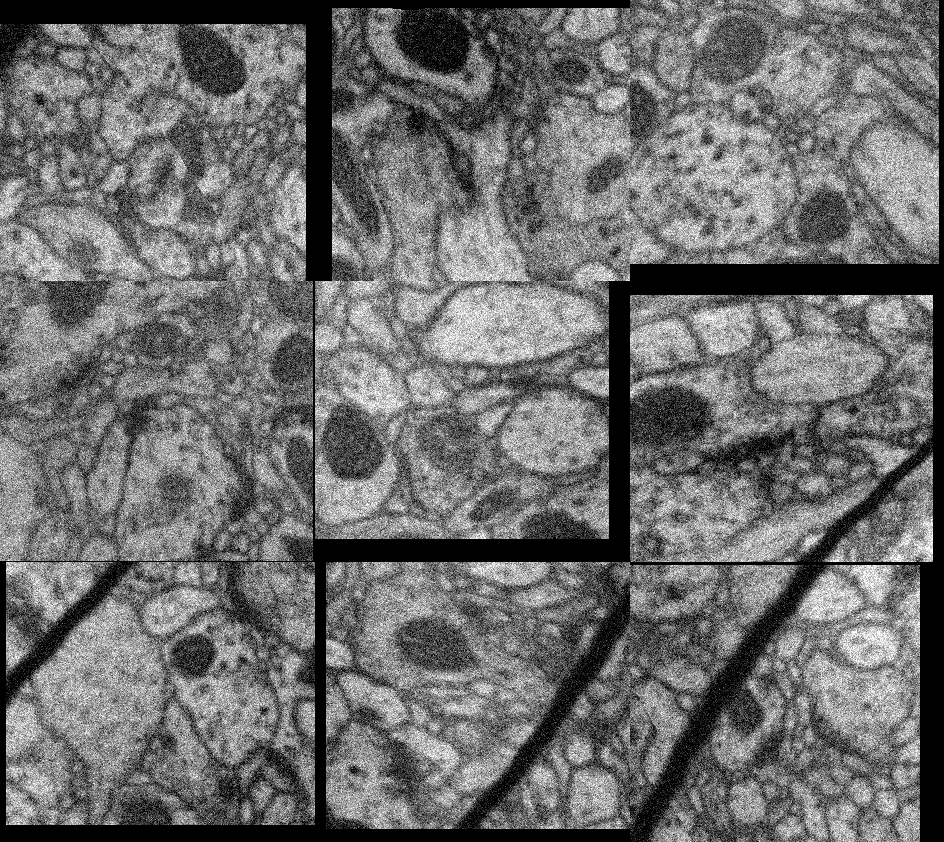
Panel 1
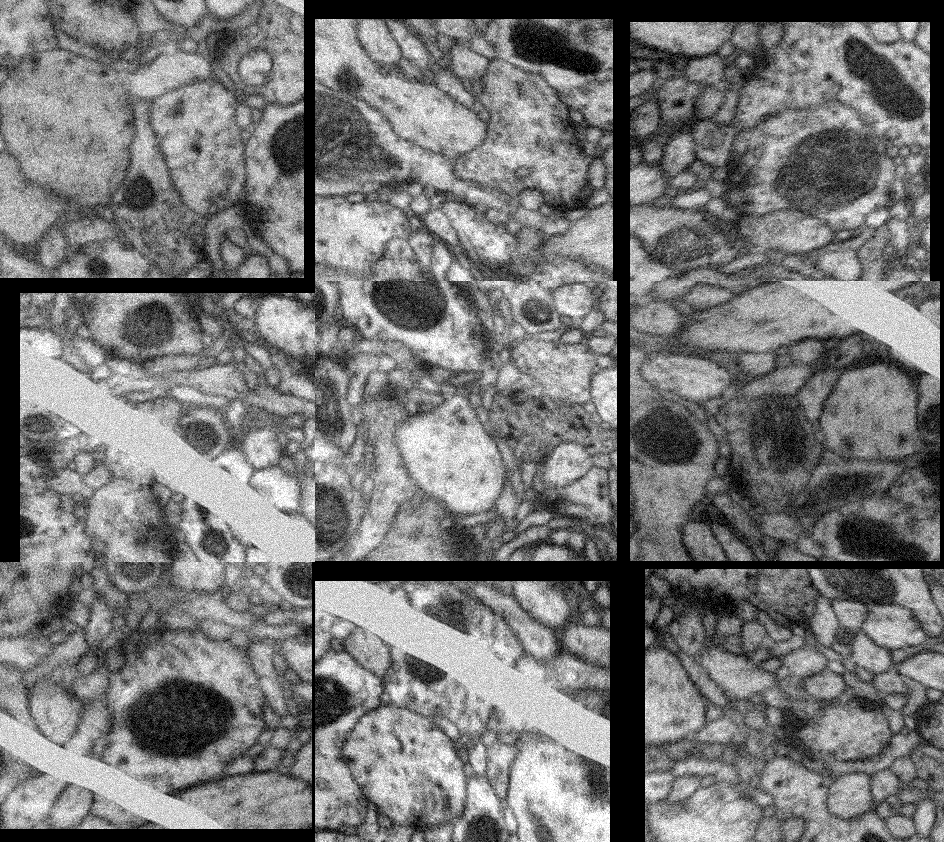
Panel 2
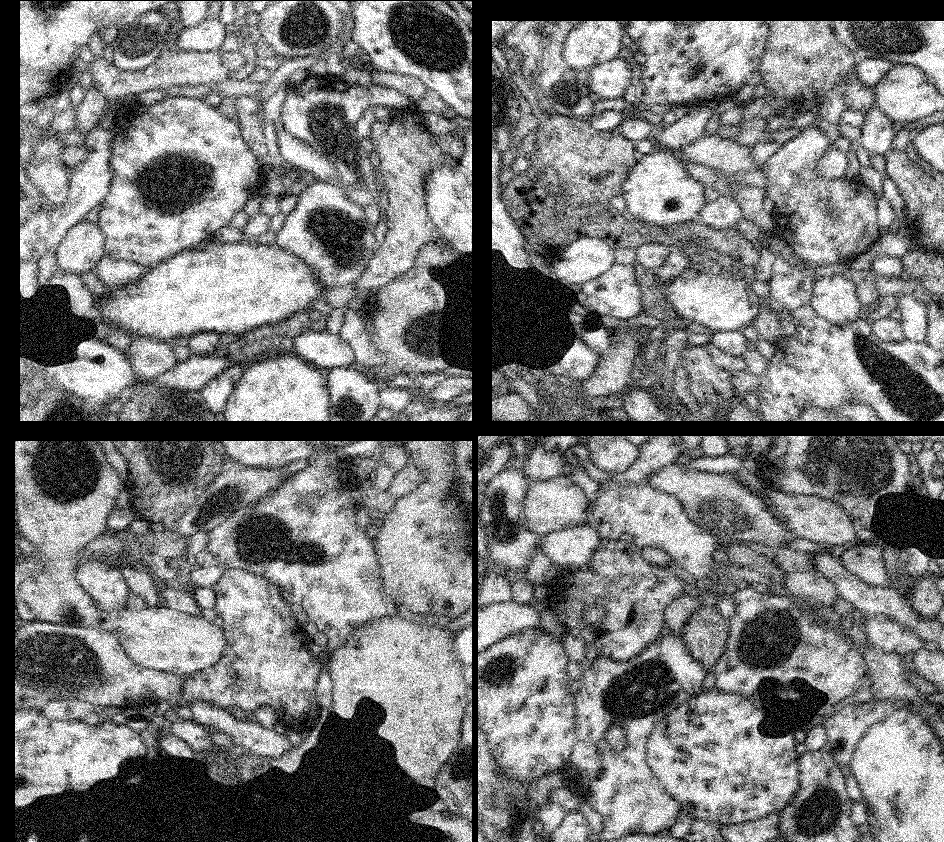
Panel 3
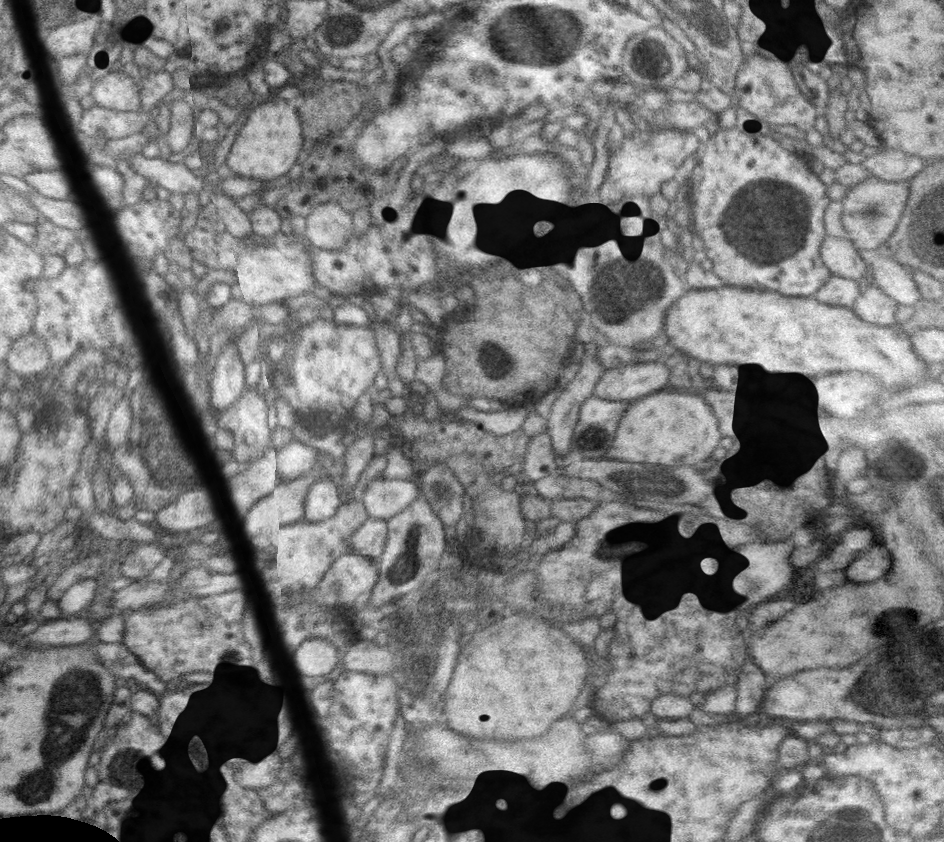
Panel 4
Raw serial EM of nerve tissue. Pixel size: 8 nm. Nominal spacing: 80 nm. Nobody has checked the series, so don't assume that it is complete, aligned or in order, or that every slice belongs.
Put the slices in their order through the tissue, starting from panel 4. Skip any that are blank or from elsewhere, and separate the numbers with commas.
4, 2, 3, 1

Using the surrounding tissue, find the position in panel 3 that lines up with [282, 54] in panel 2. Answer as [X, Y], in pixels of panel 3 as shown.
[624, 602]

